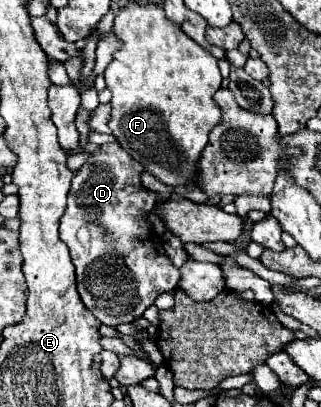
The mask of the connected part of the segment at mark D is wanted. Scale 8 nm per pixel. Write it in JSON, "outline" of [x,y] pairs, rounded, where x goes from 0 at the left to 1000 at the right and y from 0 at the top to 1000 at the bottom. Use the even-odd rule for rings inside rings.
{"outline":[[[368,349],[312,359],[231,428],[212,472],[212,506],[187,541],[187,585],[218,609],[237,654],[243,722],[262,752],[330,801],[374,801],[442,781],[449,762],[474,752],[498,722],[548,713],[561,693],[561,663],[517,629],[505,590],[492,590],[455,550],[455,531],[480,516],[492,477],[442,457],[442,423],[442,403],[424,398]]]}

